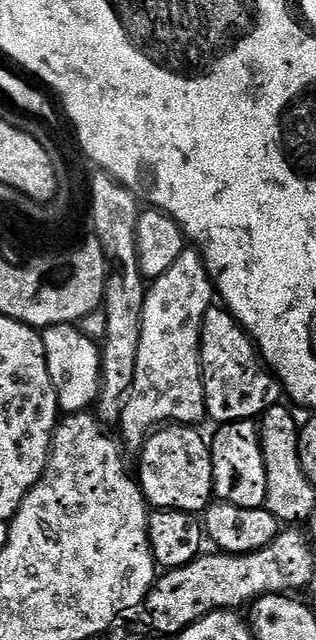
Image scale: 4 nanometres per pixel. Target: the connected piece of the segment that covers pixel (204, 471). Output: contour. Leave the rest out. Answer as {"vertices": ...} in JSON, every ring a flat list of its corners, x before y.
{"vertices":[[164,425,147,436,138,455,139,488,143,490,143,496,152,508,160,511,203,513,212,504,211,449,199,429,191,425]]}

